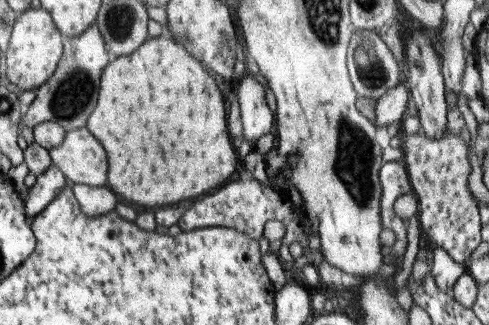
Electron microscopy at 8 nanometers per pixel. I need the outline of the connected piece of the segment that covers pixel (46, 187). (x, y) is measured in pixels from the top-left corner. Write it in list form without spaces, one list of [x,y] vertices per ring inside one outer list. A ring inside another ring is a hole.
[[[52,163],[28,188],[26,212],[35,216],[66,186],[64,173]]]

